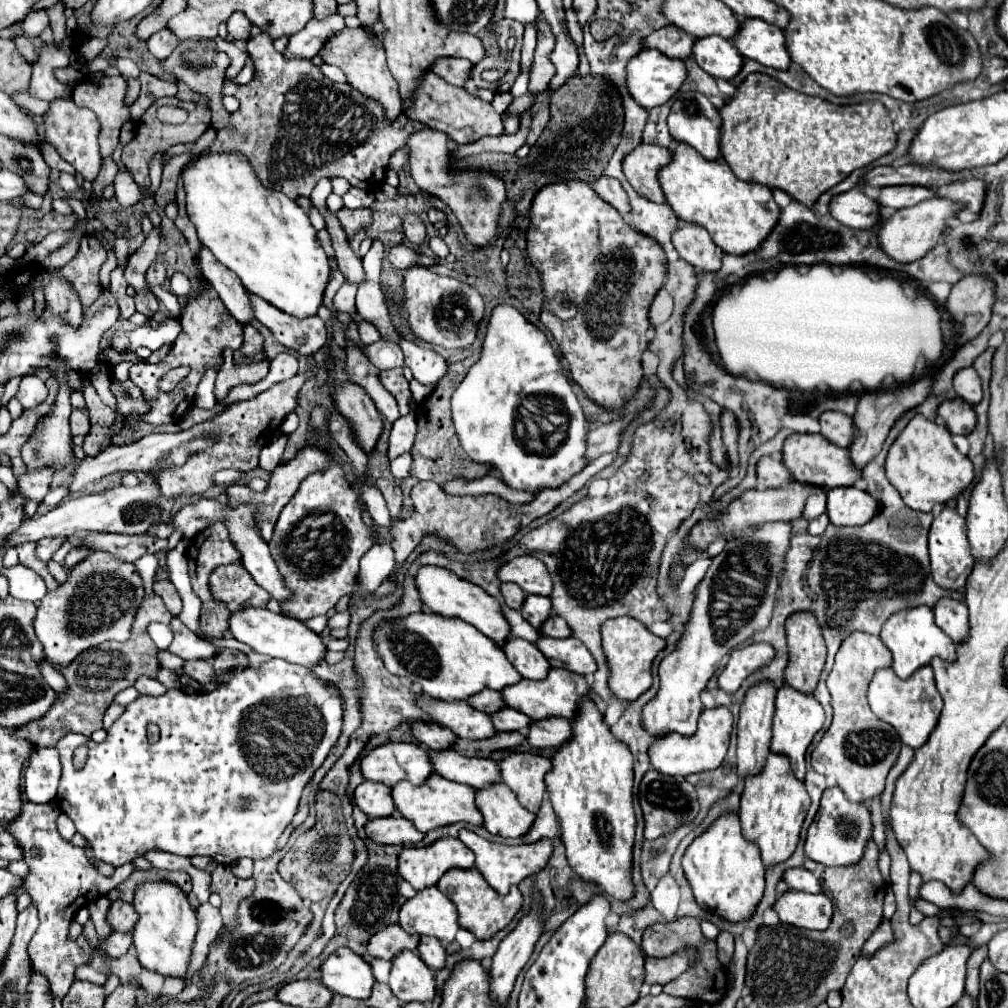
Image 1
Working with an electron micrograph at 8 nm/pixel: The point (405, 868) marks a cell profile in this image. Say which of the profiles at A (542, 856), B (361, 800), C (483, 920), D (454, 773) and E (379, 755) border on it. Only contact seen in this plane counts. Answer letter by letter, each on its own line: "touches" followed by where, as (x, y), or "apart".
A: touches (468, 848)
B: apart
C: touches (452, 869)
D: apart
E: apart

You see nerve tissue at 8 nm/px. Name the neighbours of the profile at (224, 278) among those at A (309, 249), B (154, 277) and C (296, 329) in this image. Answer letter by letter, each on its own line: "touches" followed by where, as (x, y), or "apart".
A: touches (225, 266)
B: apart
C: touches (250, 305)

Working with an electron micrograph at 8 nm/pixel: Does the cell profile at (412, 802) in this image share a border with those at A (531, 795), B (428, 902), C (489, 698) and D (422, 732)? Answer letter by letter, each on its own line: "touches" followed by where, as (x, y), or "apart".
A: apart
B: apart
C: apart
D: apart

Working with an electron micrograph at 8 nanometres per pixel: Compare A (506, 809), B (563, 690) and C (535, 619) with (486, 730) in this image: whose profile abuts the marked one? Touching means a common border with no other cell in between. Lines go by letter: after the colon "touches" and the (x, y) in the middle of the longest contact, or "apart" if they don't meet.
A: apart
B: apart
C: apart

